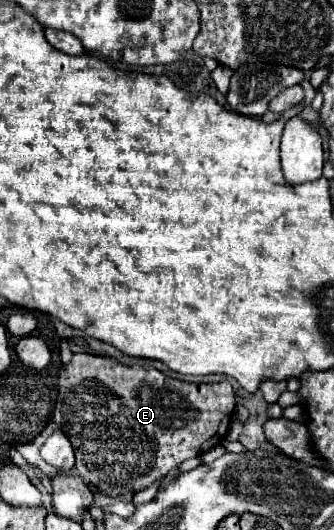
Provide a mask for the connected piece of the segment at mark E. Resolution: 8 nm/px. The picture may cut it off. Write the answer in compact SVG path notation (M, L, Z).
M76 353L68 365L60 369L58 401L54 407L54 423L70 439L76 465L74 471L86 479L94 491L110 497L122 493L138 493L152 483L162 481L172 469L178 469L186 459L200 457L212 447L224 443L230 421L234 417L234 391L230 381L222 383L188 383L170 379L154 367L122 365L110 357L92 353Z

